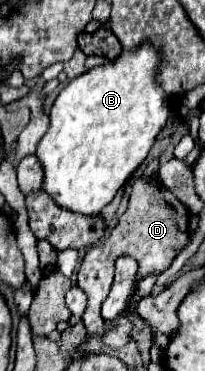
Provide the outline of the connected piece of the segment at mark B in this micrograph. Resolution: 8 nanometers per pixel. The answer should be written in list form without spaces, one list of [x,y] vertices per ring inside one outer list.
[[[143,43],[135,51],[123,51],[113,63],[93,67],[69,81],[49,111],[49,129],[37,143],[37,159],[43,167],[43,191],[67,211],[97,215],[113,201],[117,191],[127,183],[131,173],[143,163],[155,143],[157,133],[165,127],[169,109],[165,93],[155,81],[159,69],[159,53],[153,45]]]

